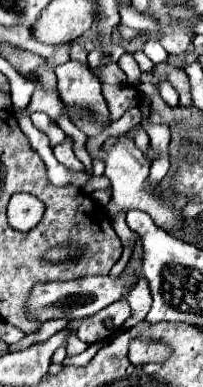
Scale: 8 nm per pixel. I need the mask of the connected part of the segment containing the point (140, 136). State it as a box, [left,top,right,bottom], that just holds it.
[132,124,150,152]

